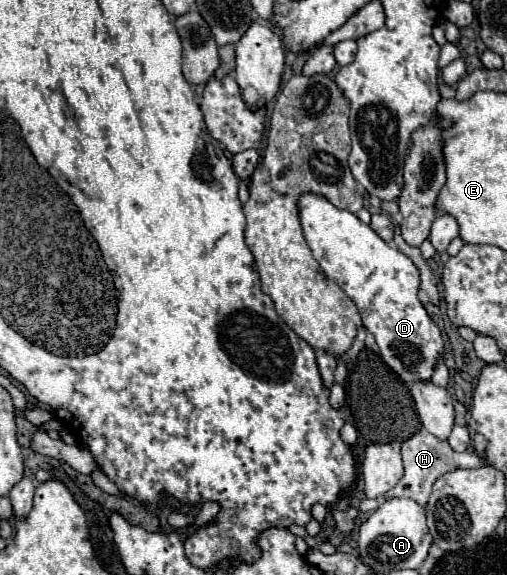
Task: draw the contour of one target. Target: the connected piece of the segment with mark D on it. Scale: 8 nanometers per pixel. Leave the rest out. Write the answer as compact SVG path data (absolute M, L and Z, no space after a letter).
M304 193L298 199L298 211L300 211L300 223L304 229L304 237L308 241L308 247L314 253L314 259L320 263L320 269L328 279L332 279L358 307L362 315L364 327L374 333L376 343L380 347L380 355L386 361L386 365L402 379L402 381L428 381L432 377L434 365L444 355L444 341L440 335L440 329L434 325L434 321L428 317L424 305L418 299L418 285L420 275L414 263L402 255L396 247L384 243L370 225L362 223L354 213L334 207L326 197Z

